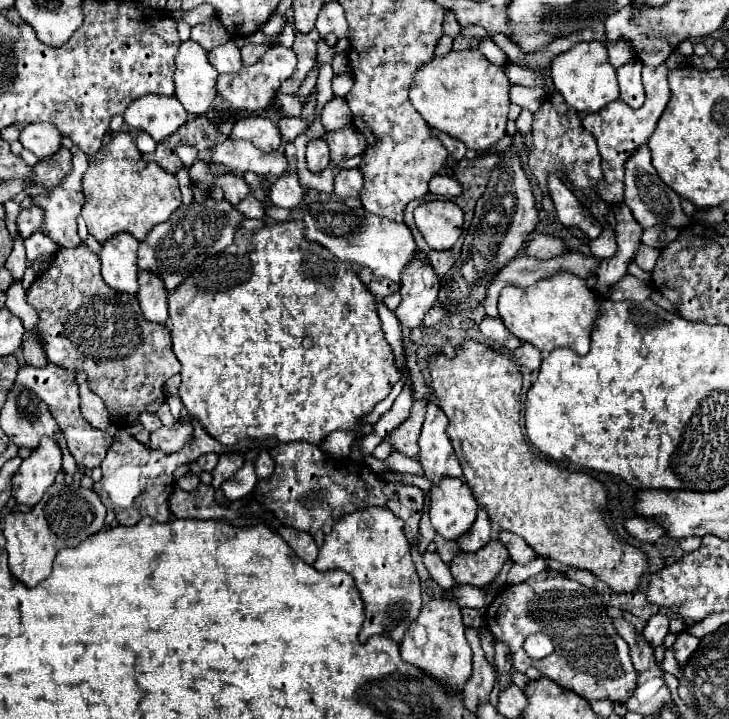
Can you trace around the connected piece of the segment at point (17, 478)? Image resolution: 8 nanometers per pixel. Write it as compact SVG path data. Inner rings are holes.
M42 439L40 445L30 453L30 457L26 457L20 465L20 469L12 475L12 497L22 503L22 505L36 505L42 495L46 493L46 489L54 483L56 473L62 469L62 453L60 447L56 447L56 443L52 443L52 439Z

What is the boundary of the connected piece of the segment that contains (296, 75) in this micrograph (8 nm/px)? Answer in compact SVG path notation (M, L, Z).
M316 29L307 34L297 32L292 46L293 51L298 57L296 71L292 73L292 77L280 87L278 93L296 93L302 85L302 81L306 79L308 71L314 67L316 63L317 43L320 35Z

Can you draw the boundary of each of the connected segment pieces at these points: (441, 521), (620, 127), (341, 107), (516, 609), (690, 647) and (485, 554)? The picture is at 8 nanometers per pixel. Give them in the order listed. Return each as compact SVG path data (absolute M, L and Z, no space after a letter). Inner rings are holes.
M452 477L432 483L430 489L430 521L444 539L462 537L474 523L478 503L470 487Z
M666 63L658 65L658 67L644 67L642 69L642 83L646 89L646 101L640 109L630 109L626 103L610 103L604 109L586 115L584 125L590 133L594 133L596 143L598 143L598 151L602 155L602 171L604 171L604 181L600 183L600 197L606 203L620 203L622 201L622 191L624 191L624 159L628 159L628 155L642 143L648 143L652 131L656 129L656 123L662 115L662 111L666 109L666 103L670 99L670 87L668 87L668 73L670 69L666 67Z
M334 96L322 109L322 125L326 131L336 131L352 125L352 111L344 97Z
M544 569L542 573L526 579L520 585L506 585L498 591L496 599L486 609L488 627L494 633L498 641L502 641L510 649L510 659L514 671L524 673L528 667L536 667L544 677L552 679L560 687L568 691L576 691L588 701L594 699L610 699L618 703L626 703L632 695L632 687L636 683L636 671L632 667L630 655L628 655L628 643L618 637L614 631L614 621L606 611L606 603L602 601L602 595L596 593L596 589L590 589L578 581L572 581L560 573L554 573L550 569ZM542 631L546 633L554 643L554 653L536 661L530 659L524 651L524 641L528 635Z
M686 631L678 633L678 635L676 635L676 641L674 641L674 645L672 645L676 661L678 661L680 665L684 665L684 663L690 659L690 655L696 651L698 643L700 643L698 637L694 637L694 635L686 633Z
M490 541L476 553L460 553L452 559L450 571L456 583L486 587L508 559L508 549L500 541Z

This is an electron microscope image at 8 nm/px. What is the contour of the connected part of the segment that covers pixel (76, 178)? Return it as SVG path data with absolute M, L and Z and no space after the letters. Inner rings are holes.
M72 147L72 157L74 157L74 167L72 171L66 175L64 183L56 189L50 189L48 195L42 195L40 199L32 199L34 205L40 205L46 211L46 221L42 225L42 229L46 231L46 235L50 239L54 239L56 245L60 247L68 247L74 249L80 245L80 237L76 233L76 217L80 215L80 209L84 205L84 193L82 193L82 175L88 167L88 157L84 155L84 151L80 151L78 147Z

